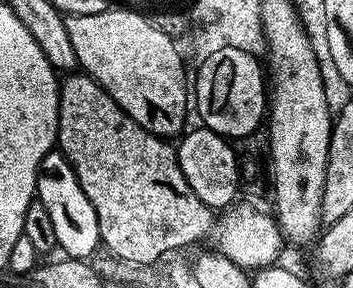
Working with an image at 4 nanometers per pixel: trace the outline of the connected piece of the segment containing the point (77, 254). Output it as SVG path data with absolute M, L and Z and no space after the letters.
M51 151L44 155L38 168L36 200L44 205L49 218L52 219L58 247L63 248L69 258L89 259L100 244L100 227L96 223L96 211L92 203L88 203L88 195L84 195L84 187L80 187L76 171L61 151Z

